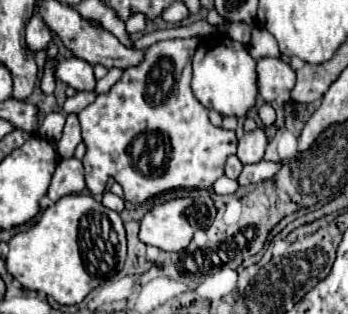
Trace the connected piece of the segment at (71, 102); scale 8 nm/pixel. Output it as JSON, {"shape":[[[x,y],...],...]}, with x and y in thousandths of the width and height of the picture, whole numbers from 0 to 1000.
{"shape":[[[221,293],[190,315],[178,347],[184,347],[184,360],[230,360],[241,341],[267,328],[273,312],[273,293]]]}

